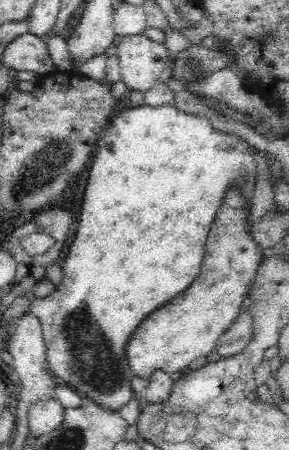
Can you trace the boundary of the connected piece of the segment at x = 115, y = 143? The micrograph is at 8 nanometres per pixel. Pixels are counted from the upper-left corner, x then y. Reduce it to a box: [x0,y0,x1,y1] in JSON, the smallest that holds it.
[30,104,259,412]

